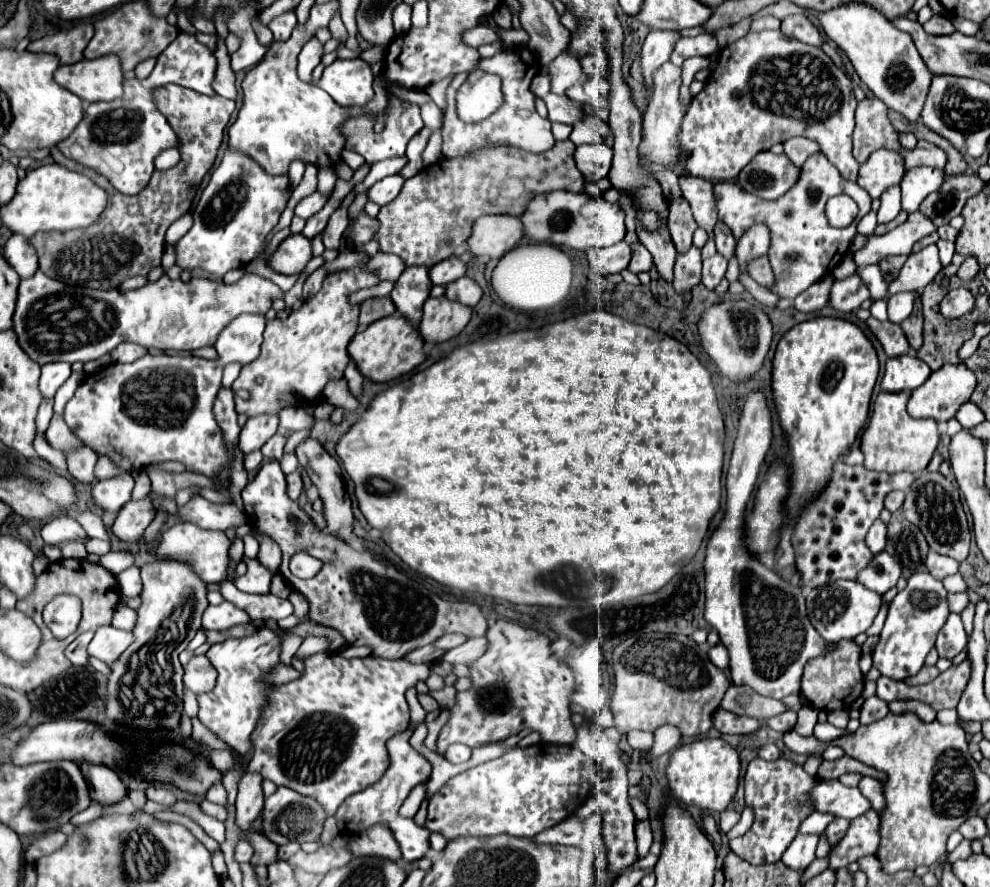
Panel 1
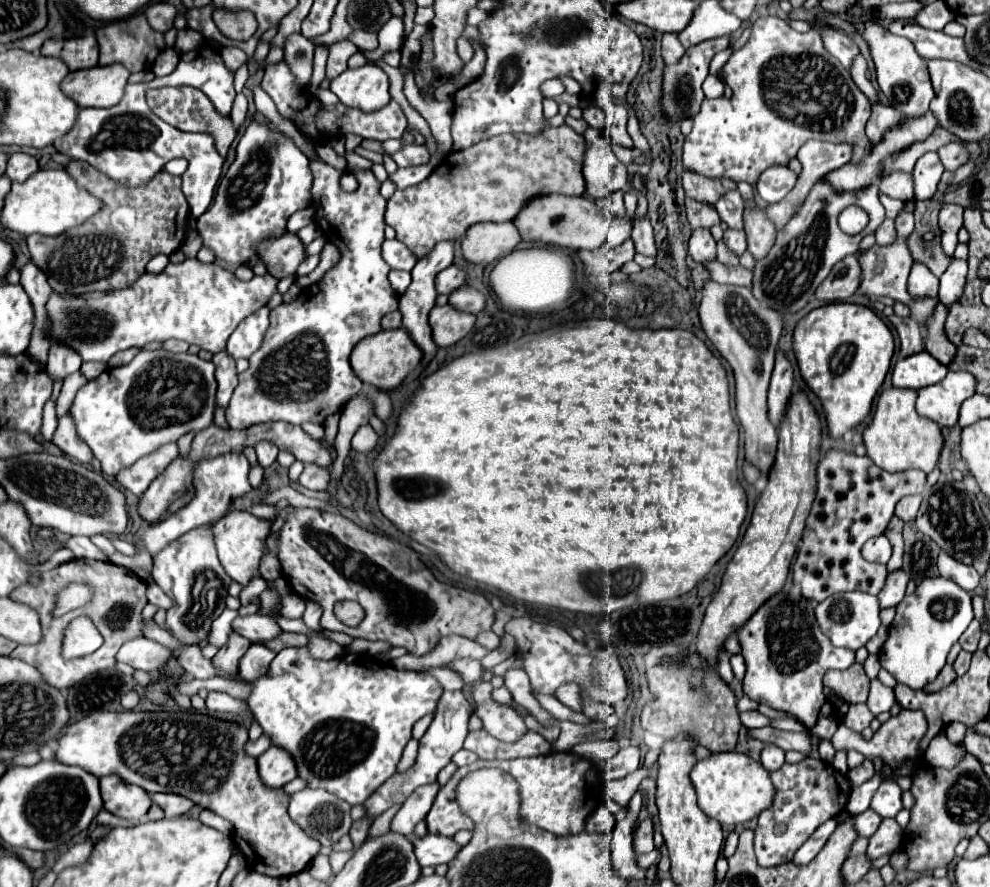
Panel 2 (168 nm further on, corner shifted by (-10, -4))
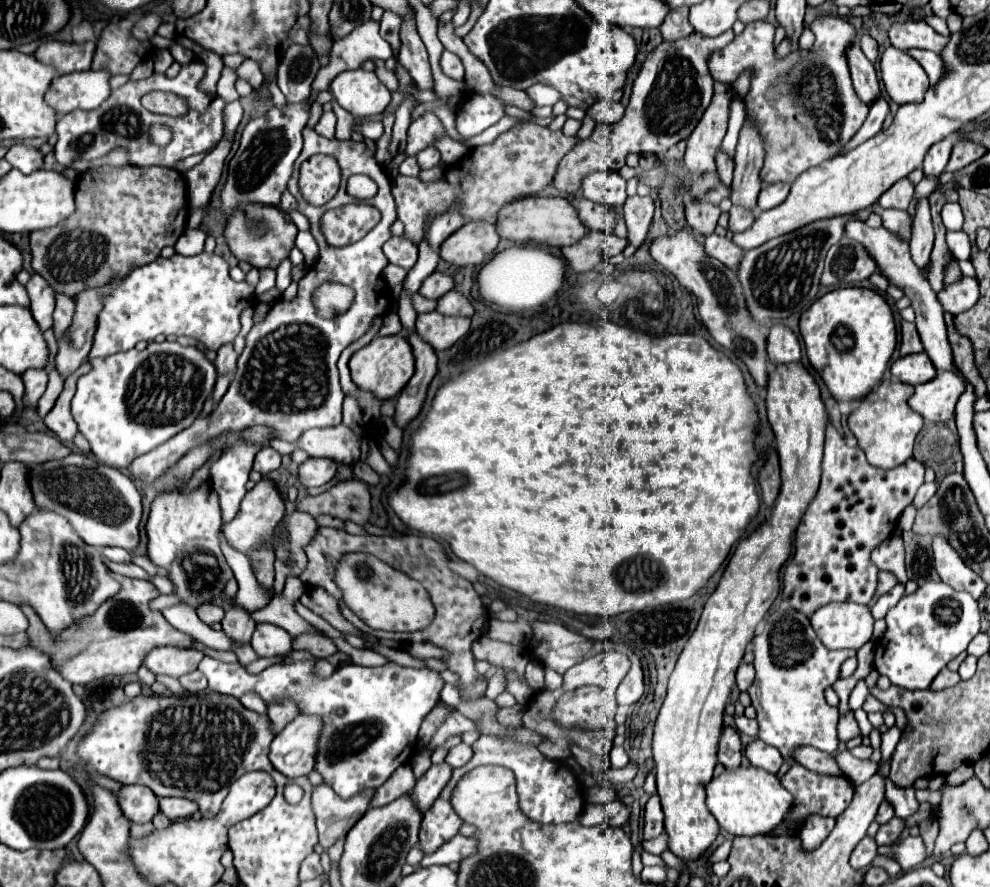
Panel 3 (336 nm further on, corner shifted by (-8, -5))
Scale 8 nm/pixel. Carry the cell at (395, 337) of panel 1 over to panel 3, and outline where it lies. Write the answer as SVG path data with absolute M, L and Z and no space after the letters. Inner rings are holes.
M402 334L378 336L378 338L372 338L370 344L360 348L358 352L354 352L354 356L348 362L348 368L350 368L352 380L358 388L376 394L380 400L388 400L388 398L396 396L406 386L406 382L412 378L414 354L412 354L408 340Z

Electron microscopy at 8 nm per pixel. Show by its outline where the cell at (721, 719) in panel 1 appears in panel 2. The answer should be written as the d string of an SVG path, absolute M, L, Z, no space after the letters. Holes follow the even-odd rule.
M762 727L762 729L750 729L750 735L764 743L778 745L784 751L800 751L806 757L812 753L812 739L808 733L792 733L792 731L778 731L772 727Z

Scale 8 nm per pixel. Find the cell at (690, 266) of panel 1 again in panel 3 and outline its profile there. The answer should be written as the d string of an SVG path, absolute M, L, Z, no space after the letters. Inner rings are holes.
M680 188L678 194L684 198L684 204L686 204L686 222L688 222L688 226L694 232L702 234L702 236L714 234L716 222L718 222L718 216L720 216L720 208L716 208L712 204L700 204L700 202L690 200L690 196L684 188Z

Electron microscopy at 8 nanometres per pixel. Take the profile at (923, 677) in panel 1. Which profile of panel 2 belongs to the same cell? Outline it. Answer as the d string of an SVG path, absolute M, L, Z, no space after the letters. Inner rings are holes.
M946 665L946 667L940 671L940 675L938 675L938 677L936 677L932 683L928 683L928 685L924 687L924 691L926 691L926 693L940 691L940 689L944 689L946 685L950 685L954 679L956 679L956 673L954 673L954 669L952 669L950 665Z

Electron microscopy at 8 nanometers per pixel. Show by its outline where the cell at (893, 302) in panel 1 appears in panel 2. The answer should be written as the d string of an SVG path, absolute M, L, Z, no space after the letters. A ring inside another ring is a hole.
M914 263L908 279L908 289L916 297L936 297L938 295L938 277L924 263Z

